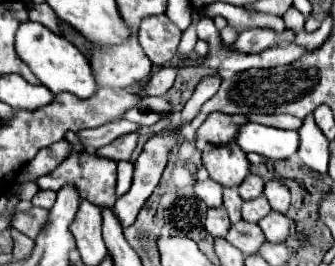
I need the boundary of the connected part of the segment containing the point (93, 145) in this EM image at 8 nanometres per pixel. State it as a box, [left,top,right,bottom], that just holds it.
[78,119,142,153]

